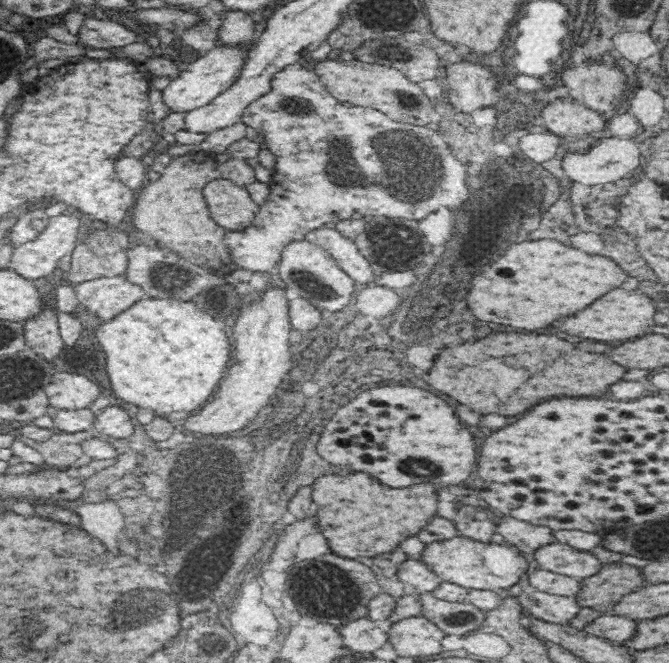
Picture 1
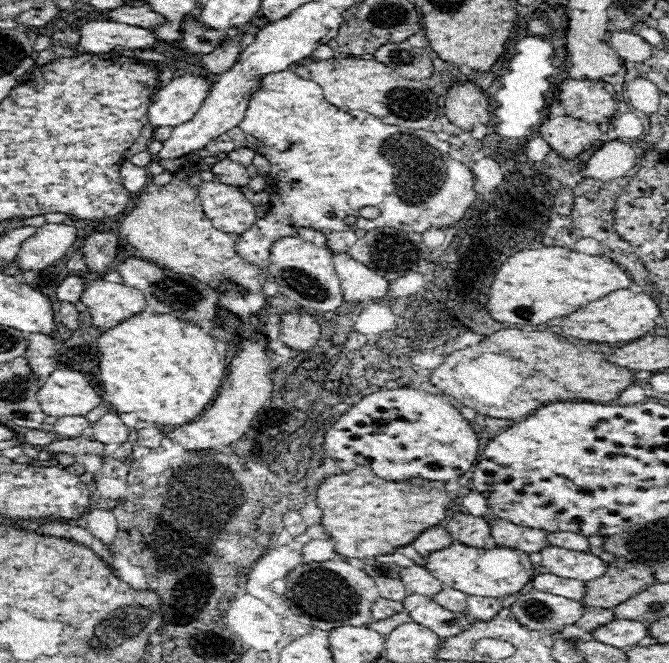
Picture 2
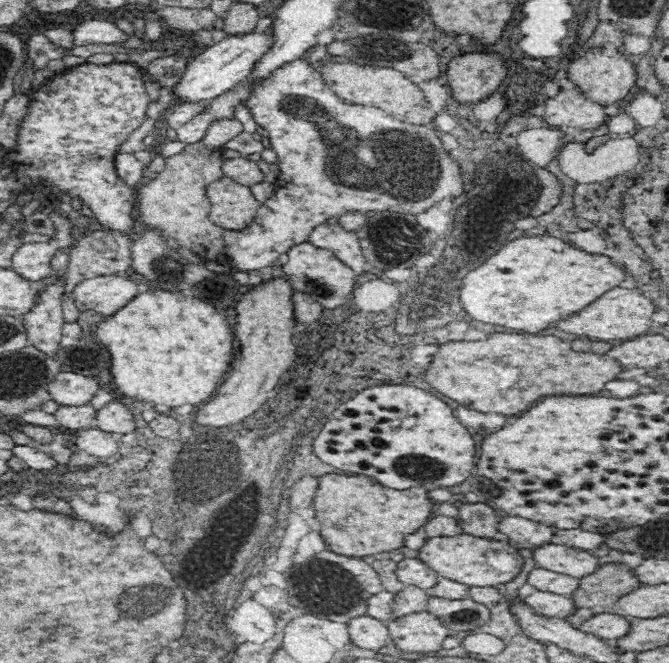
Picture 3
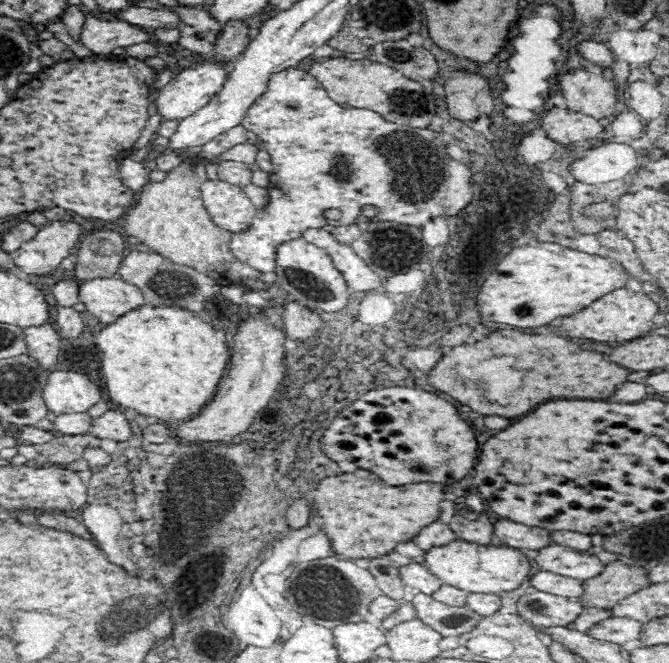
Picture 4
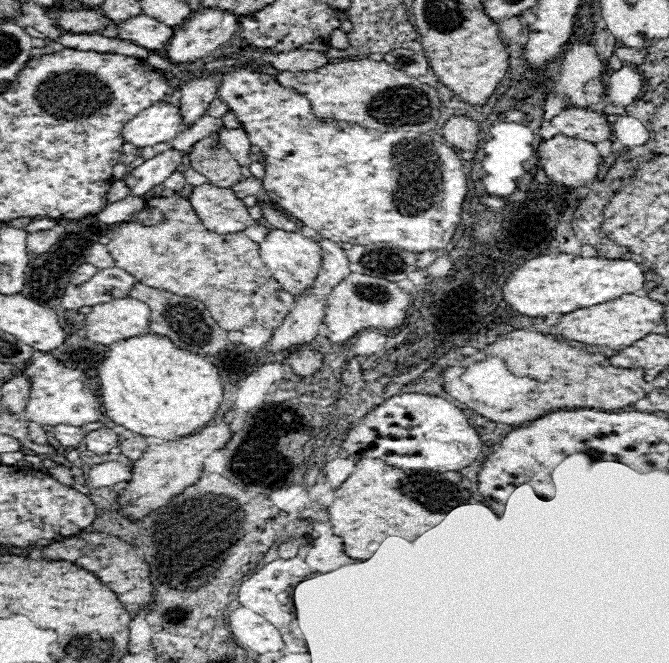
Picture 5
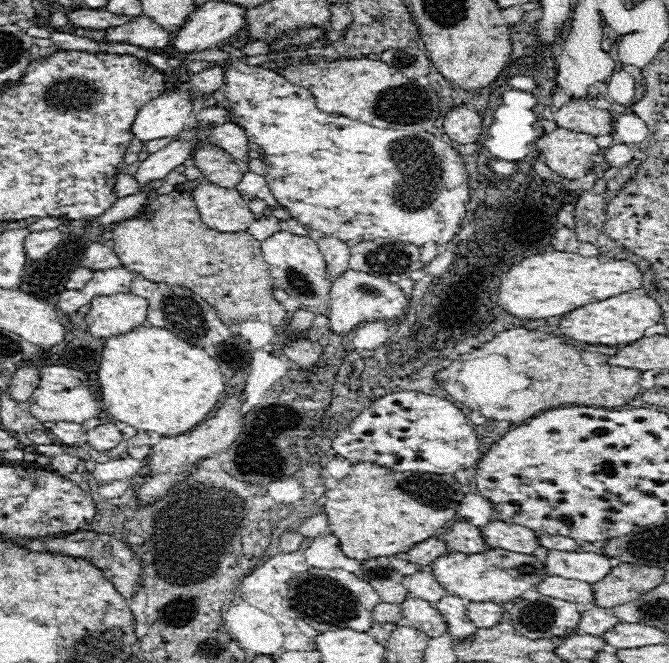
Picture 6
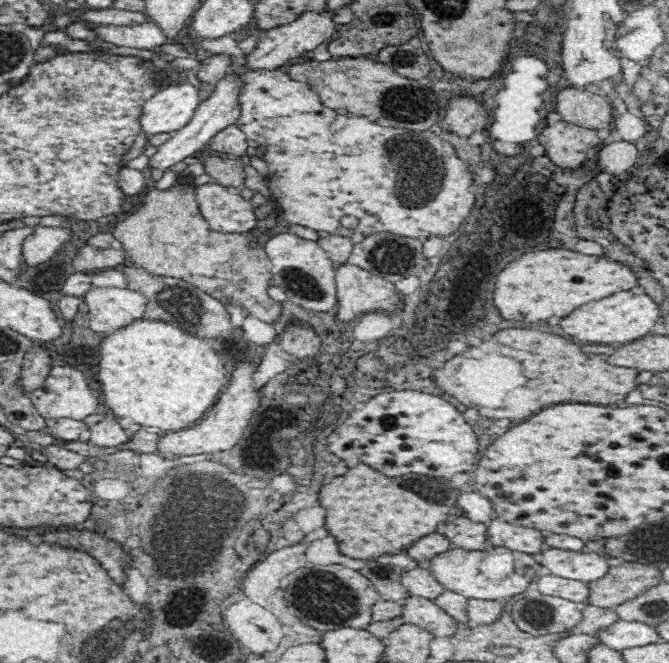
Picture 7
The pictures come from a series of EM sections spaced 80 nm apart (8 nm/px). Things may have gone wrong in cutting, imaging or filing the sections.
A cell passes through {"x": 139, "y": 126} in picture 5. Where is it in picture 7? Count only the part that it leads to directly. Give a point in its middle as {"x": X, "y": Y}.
{"x": 166, "y": 113}

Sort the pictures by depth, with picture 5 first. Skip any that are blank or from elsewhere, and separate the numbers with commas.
5, 6, 7, 2, 4, 1, 3

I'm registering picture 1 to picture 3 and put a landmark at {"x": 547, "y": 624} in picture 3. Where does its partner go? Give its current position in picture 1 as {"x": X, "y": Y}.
{"x": 547, "y": 624}

